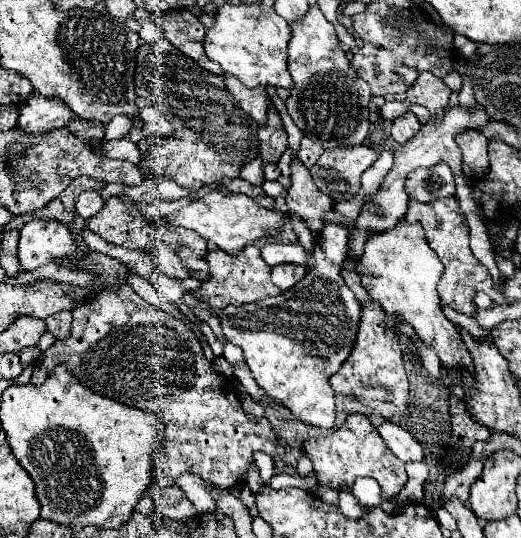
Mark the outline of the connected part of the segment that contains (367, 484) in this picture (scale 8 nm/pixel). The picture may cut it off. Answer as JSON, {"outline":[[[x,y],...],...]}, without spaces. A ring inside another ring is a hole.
{"outline":[[[358,478],[356,480],[356,484],[354,484],[354,488],[350,490],[362,504],[366,504],[366,506],[380,506],[380,502],[384,500],[384,498],[380,498],[380,486],[374,482],[374,480],[370,480],[370,478]]]}

